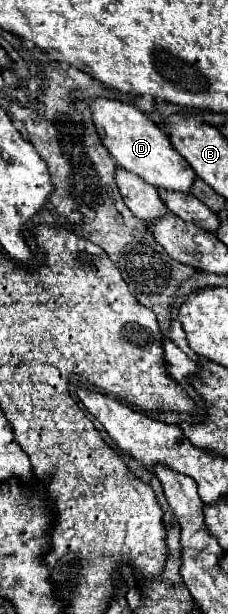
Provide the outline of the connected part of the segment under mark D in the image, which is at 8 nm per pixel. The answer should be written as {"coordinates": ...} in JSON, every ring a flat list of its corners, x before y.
{"coordinates":[[96,98,96,100,92,100,90,108,92,108,94,126,102,138,102,144,108,148,110,156,114,158,114,162,120,168,140,176,144,182,152,184,160,192,172,190,172,192,188,194,192,190,196,172,174,150,168,136,146,114,142,114,132,104,126,104,120,100,110,100,110,98]]}

